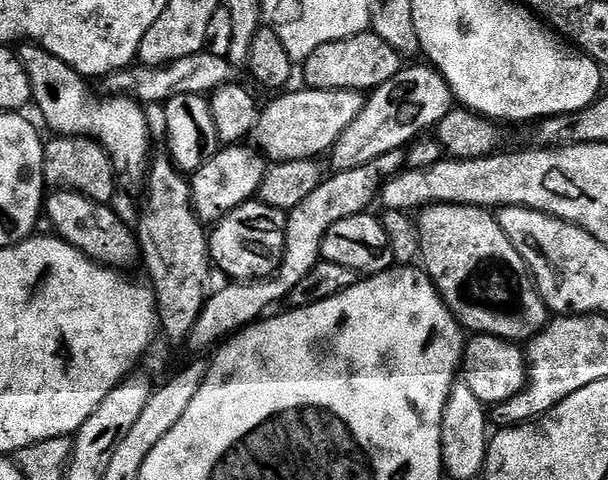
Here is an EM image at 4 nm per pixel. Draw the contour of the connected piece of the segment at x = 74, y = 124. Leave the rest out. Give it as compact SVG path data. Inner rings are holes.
M31 43L21 49L24 50L19 50L18 56L32 84L32 100L35 108L40 108L45 123L53 129L51 132L65 137L90 137L99 141L112 159L113 170L122 174L123 188L125 185L128 189L143 190L150 168L145 106L128 95L95 97L88 86L91 84L62 59Z

